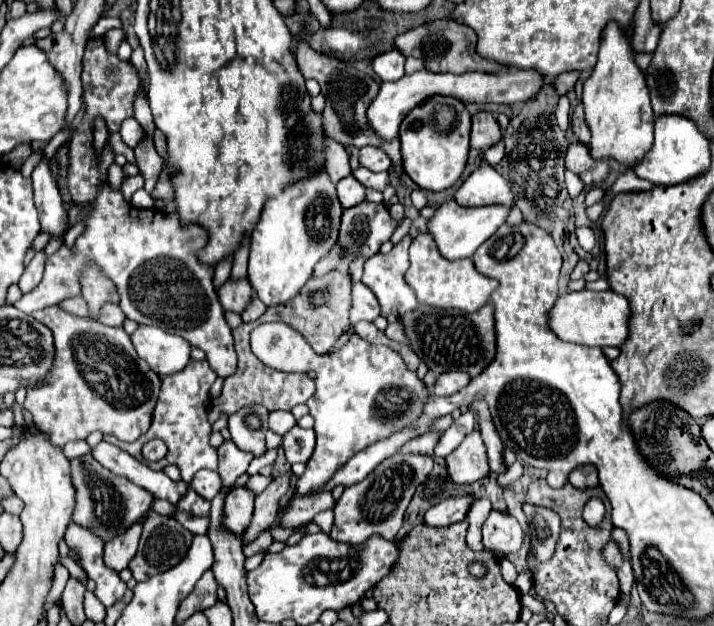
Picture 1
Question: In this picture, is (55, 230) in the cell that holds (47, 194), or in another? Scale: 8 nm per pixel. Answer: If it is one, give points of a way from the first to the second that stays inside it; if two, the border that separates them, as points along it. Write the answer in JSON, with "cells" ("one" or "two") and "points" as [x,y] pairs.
{"cells":"one","points":[[52,212]]}

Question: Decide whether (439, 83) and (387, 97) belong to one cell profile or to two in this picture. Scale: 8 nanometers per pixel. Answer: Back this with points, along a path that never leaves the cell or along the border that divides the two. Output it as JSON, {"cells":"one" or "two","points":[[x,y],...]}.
{"cells":"one","points":[[389,91]]}

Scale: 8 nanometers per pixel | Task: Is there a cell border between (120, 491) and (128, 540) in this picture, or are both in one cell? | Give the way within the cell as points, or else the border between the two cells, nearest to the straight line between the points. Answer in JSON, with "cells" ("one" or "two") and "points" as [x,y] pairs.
{"cells":"two","points":[[105,541],[110,541],[112,538],[117,537],[118,534],[122,534],[124,530],[133,526],[134,522],[144,517]]}

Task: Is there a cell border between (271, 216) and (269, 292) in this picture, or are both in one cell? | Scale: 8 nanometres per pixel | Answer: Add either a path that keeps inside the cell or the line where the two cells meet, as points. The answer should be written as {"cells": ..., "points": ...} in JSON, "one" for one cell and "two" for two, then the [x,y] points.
{"cells":"one","points":[[269,281]]}

